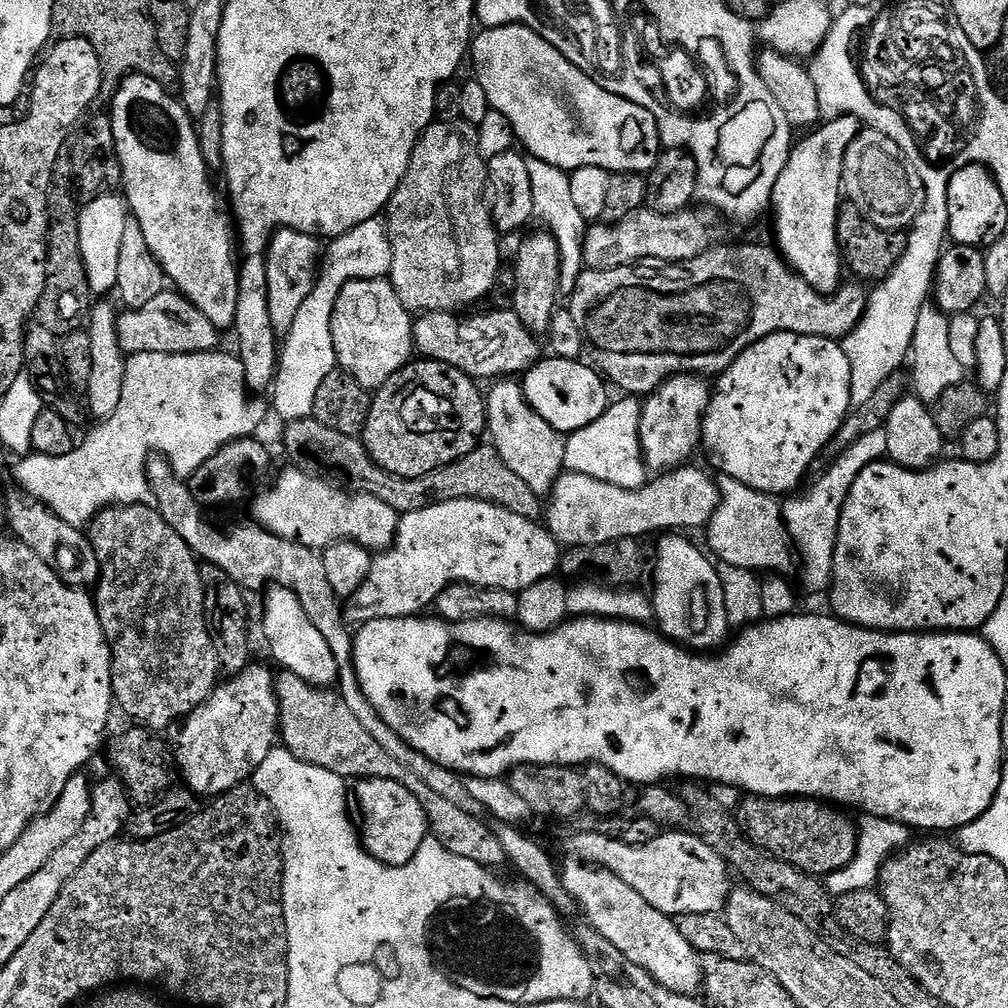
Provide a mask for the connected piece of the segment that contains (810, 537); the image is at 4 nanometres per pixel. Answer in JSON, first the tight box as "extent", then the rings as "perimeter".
{"extent":[783,428,887,593],"perimeter":[[[879,428],[858,438],[858,442],[854,442],[849,448],[843,449],[838,459],[828,467],[827,472],[817,479],[820,481],[809,492],[801,491],[799,494],[789,495],[783,501],[784,524],[788,527],[791,543],[798,553],[799,563],[800,560],[804,563],[806,591],[824,593],[829,591],[832,583],[832,567],[834,566],[840,515],[842,506],[850,494],[850,486],[854,486],[854,478],[858,478],[858,474],[862,474],[866,466],[883,461],[887,455],[886,434],[883,428]]]}

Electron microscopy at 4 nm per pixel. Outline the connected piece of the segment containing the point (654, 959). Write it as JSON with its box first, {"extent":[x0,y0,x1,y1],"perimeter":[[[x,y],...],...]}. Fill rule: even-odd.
{"extent":[562,862,702,996],"perimeter":[[[583,862],[571,863],[565,866],[564,872],[562,868],[562,883],[564,889],[572,897],[575,907],[584,911],[584,916],[588,919],[585,921],[590,927],[598,934],[602,934],[602,938],[606,938],[606,942],[610,942],[610,946],[614,946],[622,954],[626,954],[626,958],[630,962],[634,962],[634,966],[642,966],[642,970],[649,972],[663,988],[668,988],[683,996],[696,996],[702,988],[701,957],[690,946],[690,942],[686,942],[686,938],[682,938],[682,934],[678,934],[676,920],[654,910],[654,906],[650,906],[646,902],[646,898],[642,898],[642,894],[638,894],[638,890],[630,890],[630,886],[626,886],[626,882],[622,882],[614,873]]]}

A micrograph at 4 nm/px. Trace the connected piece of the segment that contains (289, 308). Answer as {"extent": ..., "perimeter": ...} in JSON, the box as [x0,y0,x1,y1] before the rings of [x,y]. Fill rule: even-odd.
{"extent":[266,228,322,337],"perimeter":[[[280,228],[272,235],[268,244],[268,261],[266,262],[266,286],[270,302],[270,322],[274,322],[277,337],[287,336],[302,302],[310,298],[316,284],[318,265],[322,260],[322,244],[317,237],[299,232],[293,228]]]}

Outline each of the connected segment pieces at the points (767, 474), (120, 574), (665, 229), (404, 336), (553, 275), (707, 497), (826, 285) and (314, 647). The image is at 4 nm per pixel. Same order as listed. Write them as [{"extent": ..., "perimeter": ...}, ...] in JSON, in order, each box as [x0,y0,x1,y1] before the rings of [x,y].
[{"extent":[702,332,851,498],"perimeter":[[[776,332],[754,342],[725,372],[720,373],[704,415],[702,448],[708,451],[708,460],[717,468],[717,473],[773,498],[780,498],[801,487],[799,484],[804,475],[809,475],[820,451],[836,439],[851,408],[850,358],[846,358],[843,347],[837,341],[821,336]]]},{"extent":[90,504,221,734],"perimeter":[[[126,504],[113,506],[97,512],[94,523],[90,528],[90,539],[94,546],[94,554],[100,563],[100,578],[94,585],[94,599],[98,618],[102,622],[102,630],[108,639],[108,645],[112,651],[112,695],[115,703],[132,719],[133,725],[147,728],[157,734],[163,733],[163,728],[179,725],[185,716],[189,716],[195,708],[202,706],[212,696],[214,689],[218,687],[218,679],[221,675],[218,654],[214,650],[214,642],[210,629],[204,621],[204,595],[202,594],[202,578],[200,577],[201,561],[196,553],[170,530],[170,526],[162,518],[162,514],[155,507],[148,504]]]},{"extent":[584,210,708,269],"perimeter":[[[641,210],[616,224],[596,222],[584,234],[584,263],[589,269],[621,268],[641,260],[675,262],[689,260],[708,251],[708,228],[692,213],[685,210],[669,216]]]},{"extent":[332,279,413,389],"perimeter":[[[391,279],[355,280],[342,286],[332,311],[337,365],[366,389],[382,387],[413,359],[413,323],[413,313],[402,306]]]},{"extent":[511,230,561,336],"perimeter":[[[539,230],[526,237],[520,244],[516,254],[516,262],[512,265],[515,274],[515,286],[511,291],[511,311],[519,318],[528,332],[535,336],[547,335],[552,318],[557,309],[558,296],[561,293],[561,252],[557,240],[546,230]]]},{"extent":[546,466,720,548],"perimeter":[[[681,466],[657,475],[655,478],[649,479],[640,489],[622,489],[611,485],[609,482],[599,481],[598,478],[565,470],[554,482],[551,493],[546,500],[548,533],[561,546],[593,548],[599,544],[614,542],[622,538],[648,538],[651,532],[668,534],[673,530],[688,530],[684,528],[703,529],[712,520],[714,510],[720,504],[720,489],[715,479],[711,480],[702,469],[692,467]]]},{"extent":[770,116,862,294],"perimeter":[[[854,116],[825,120],[813,127],[805,135],[809,136],[793,147],[772,191],[770,208],[776,211],[775,247],[810,287],[825,294],[835,292],[842,283],[842,249],[836,237],[836,219],[840,216],[836,204],[838,174],[843,173],[850,142],[861,131],[862,123]]]},{"extent":[263,586,338,689],"perimeter":[[[272,586],[263,596],[264,640],[273,658],[281,664],[279,667],[316,688],[331,689],[338,678],[338,662],[334,662],[334,654],[330,646],[326,646],[326,638],[322,638],[310,618],[306,618],[306,612],[302,610],[296,595],[285,588]]]}]

